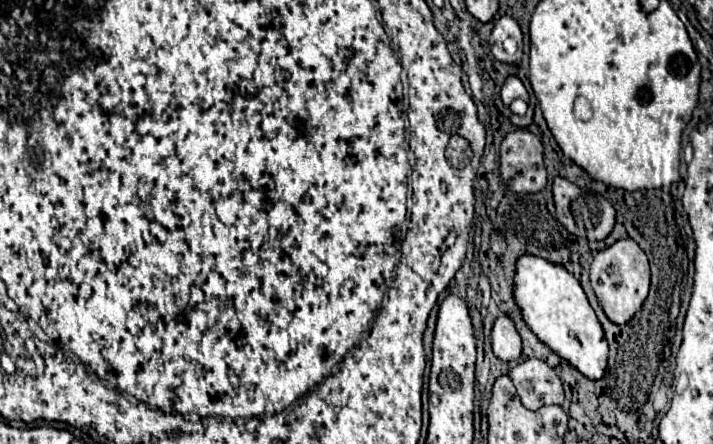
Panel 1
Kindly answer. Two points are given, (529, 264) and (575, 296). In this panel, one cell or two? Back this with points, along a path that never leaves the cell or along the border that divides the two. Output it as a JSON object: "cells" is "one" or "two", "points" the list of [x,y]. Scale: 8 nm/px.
{"cells":"one","points":[[554,282]]}

